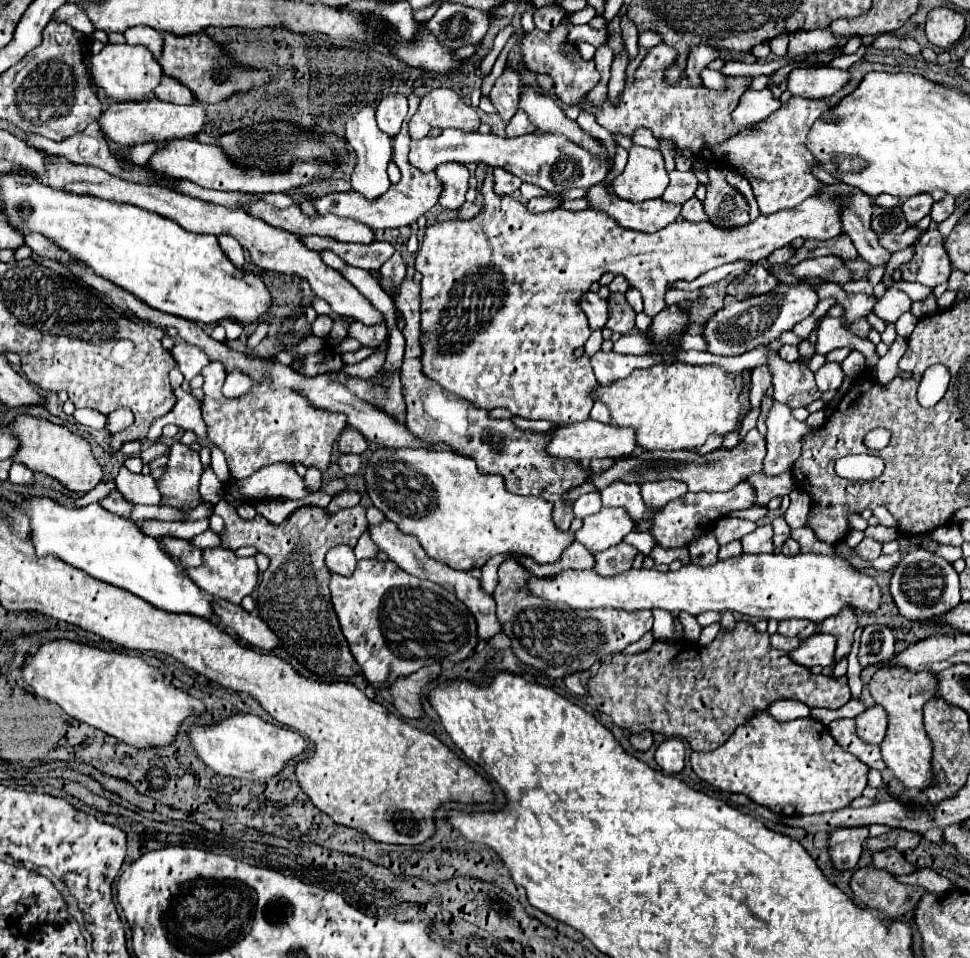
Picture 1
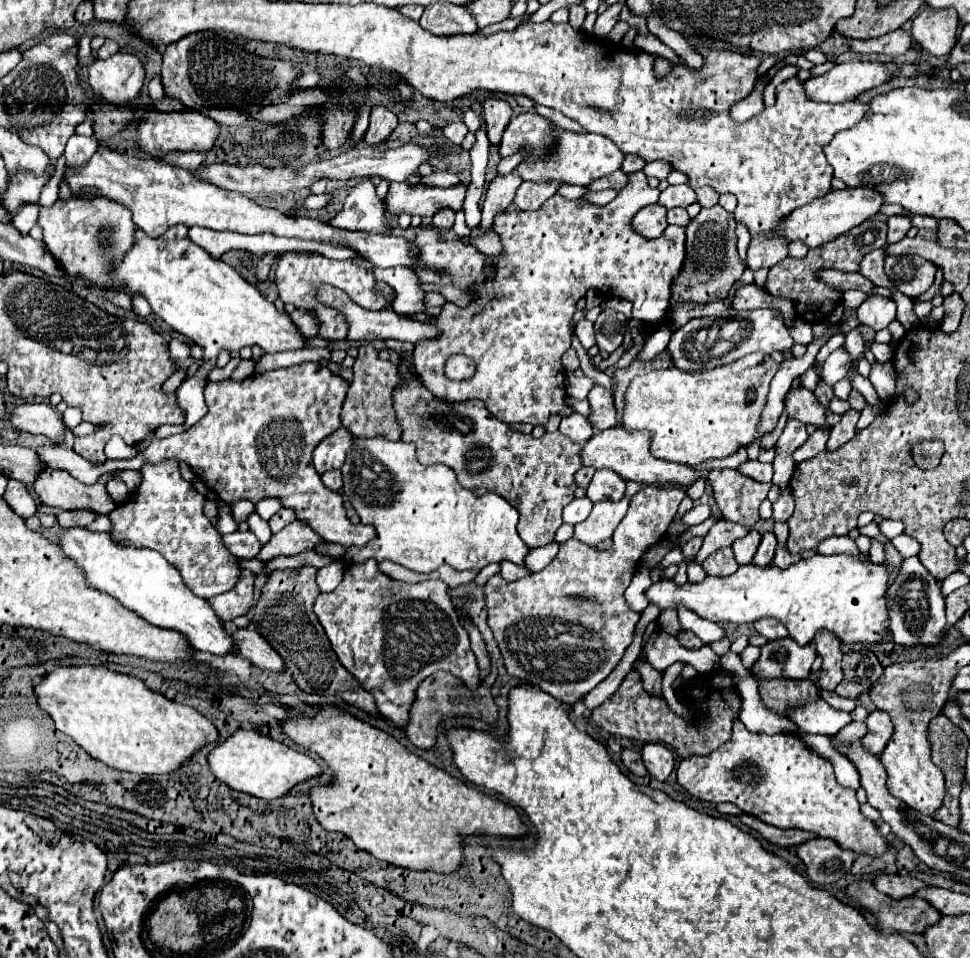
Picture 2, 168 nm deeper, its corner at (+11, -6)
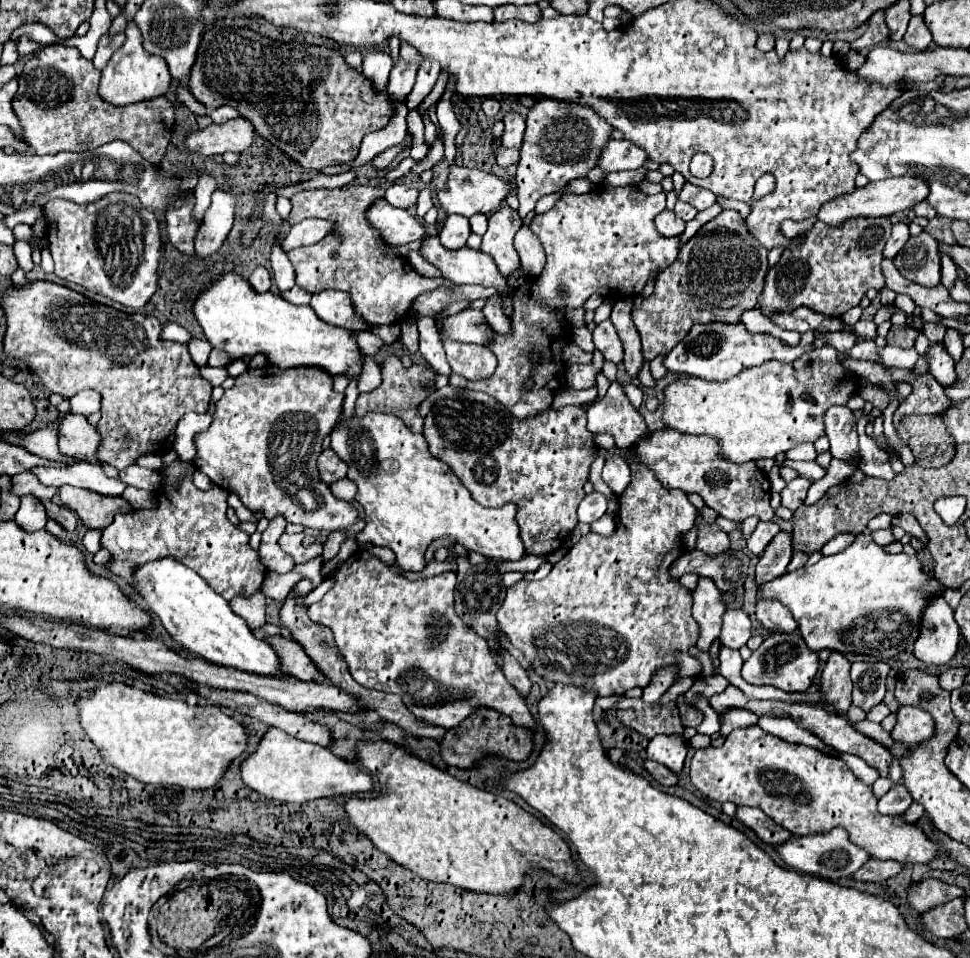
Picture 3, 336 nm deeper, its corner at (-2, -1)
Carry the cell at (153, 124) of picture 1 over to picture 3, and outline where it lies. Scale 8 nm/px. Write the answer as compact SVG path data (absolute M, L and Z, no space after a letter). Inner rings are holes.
M240 117L240 119L230 119L222 125L212 123L204 129L196 127L186 135L184 145L194 155L210 157L210 155L222 155L226 151L242 153L244 149L250 147L252 139L254 139L252 123Z

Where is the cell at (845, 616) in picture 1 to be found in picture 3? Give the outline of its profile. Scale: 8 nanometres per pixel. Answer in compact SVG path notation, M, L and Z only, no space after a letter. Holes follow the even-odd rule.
M832 651L826 667L822 671L820 691L834 703L838 713L846 713L852 705L852 679L850 679L850 661L840 653Z

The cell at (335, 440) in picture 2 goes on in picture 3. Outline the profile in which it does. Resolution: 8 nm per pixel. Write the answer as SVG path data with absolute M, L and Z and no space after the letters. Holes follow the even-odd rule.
M324 449L318 457L318 471L320 471L320 477L330 485L330 483L346 477L348 467L332 449Z

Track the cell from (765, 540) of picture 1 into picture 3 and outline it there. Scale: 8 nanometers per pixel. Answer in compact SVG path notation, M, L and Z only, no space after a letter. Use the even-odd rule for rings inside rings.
M772 521L768 523L758 523L756 531L750 535L748 539L748 549L754 553L754 555L760 555L764 551L764 547L772 541L772 537L780 531L780 527Z

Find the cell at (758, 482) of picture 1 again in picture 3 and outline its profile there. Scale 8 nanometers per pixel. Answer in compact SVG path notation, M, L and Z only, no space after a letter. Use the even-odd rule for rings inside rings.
M660 429L648 435L642 435L628 451L600 449L604 459L612 455L620 455L624 459L634 459L648 469L654 471L656 479L666 489L682 489L684 493L700 493L710 509L718 515L744 521L750 515L758 515L760 521L770 521L774 517L774 509L770 507L770 481L764 471L750 463L726 463L726 459L718 459L718 443L710 437L678 433L674 429Z

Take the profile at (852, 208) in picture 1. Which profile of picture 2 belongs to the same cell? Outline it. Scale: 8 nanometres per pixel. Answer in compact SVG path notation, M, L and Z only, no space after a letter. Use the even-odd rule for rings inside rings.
M875 250L873 254L865 256L861 262L861 274L865 274L875 286L885 286L889 290L895 290L893 282L887 280L887 276L883 272L883 258L885 258L883 250Z

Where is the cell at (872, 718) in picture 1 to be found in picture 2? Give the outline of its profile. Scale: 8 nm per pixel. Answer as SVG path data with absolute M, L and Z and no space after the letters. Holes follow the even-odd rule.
M875 710L869 714L869 718L865 720L869 732L867 736L861 740L863 746L873 752L873 754L881 754L885 744L889 742L889 736L893 734L893 722L889 718L887 712L881 712L881 710Z

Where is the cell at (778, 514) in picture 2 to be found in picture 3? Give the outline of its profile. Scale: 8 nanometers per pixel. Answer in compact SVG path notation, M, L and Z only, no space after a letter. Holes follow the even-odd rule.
M796 477L794 481L790 481L790 483L782 489L782 505L788 507L790 511L796 511L796 509L804 503L810 485L812 485L812 483L810 483L808 479L802 479L802 477Z

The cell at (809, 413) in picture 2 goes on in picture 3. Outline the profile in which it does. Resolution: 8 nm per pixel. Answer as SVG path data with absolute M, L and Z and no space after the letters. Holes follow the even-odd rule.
M832 405L824 413L826 435L830 437L830 453L836 459L850 459L858 455L858 435L856 435L856 417L848 407Z

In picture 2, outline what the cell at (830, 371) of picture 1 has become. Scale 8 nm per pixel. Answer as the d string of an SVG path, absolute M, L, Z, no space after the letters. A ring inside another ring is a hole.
M837 348L823 362L823 374L821 374L821 378L827 384L837 384L841 378L847 376L849 368L851 368L851 356L845 352L845 348Z

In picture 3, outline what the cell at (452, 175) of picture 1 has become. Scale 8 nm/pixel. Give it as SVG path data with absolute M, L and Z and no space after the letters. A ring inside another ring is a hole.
M448 215L438 237L446 249L460 249L466 245L468 235L470 235L468 219L464 215Z

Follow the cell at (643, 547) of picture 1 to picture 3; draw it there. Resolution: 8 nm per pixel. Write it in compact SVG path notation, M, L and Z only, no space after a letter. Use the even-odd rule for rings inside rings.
M604 515L604 517L600 517L598 521L594 521L594 523L590 525L590 529L592 529L594 533L602 535L602 537L610 537L610 535L614 535L614 531L616 531L616 521L614 521L610 515Z

